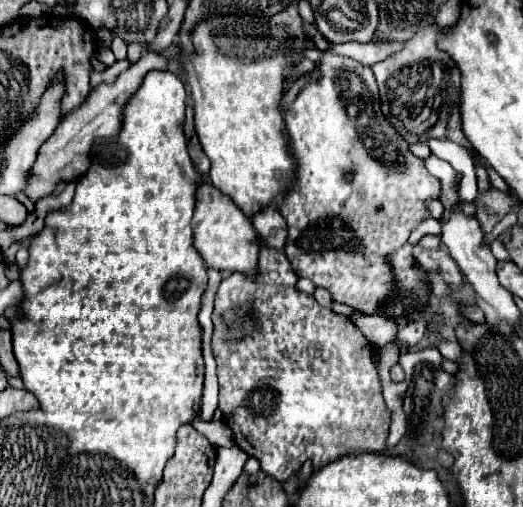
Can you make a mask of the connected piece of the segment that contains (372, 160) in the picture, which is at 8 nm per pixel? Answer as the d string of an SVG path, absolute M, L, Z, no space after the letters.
M303 21L303 33L305 33L305 39L313 41L315 47L323 53L323 57L315 63L315 67L319 69L321 77L317 81L309 81L301 87L297 99L293 101L293 105L285 111L285 133L287 133L287 145L289 145L289 151L295 159L295 183L291 187L291 191L287 191L283 197L277 197L275 199L275 205L279 209L279 213L285 217L287 221L287 241L285 241L285 255L287 259L291 261L291 267L293 271L297 271L297 277L307 277L311 279L317 287L323 287L331 293L333 301L335 303L345 303L361 313L377 313L379 307L381 307L381 301L391 297L393 291L395 291L395 283L391 279L391 267L385 259L385 255L389 251L393 251L395 247L401 247L407 243L407 237L411 233L411 229L425 217L429 217L427 209L425 209L425 199L429 197L437 197L439 195L439 179L433 177L427 169L425 169L425 163L423 159L415 157L409 153L409 143L393 129L393 125L385 119L383 111L381 111L381 105L379 105L379 91L377 91L377 83L375 83L375 75L371 71L371 67L365 67L353 59L347 59L347 57L341 57L341 55L331 55L329 53L329 41L321 35L321 31L317 31L315 25L311 23L305 23Z

